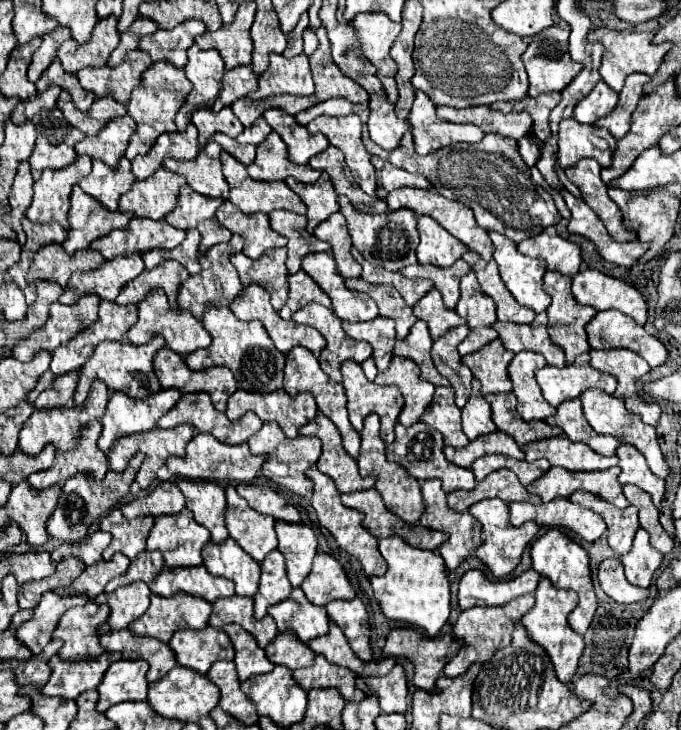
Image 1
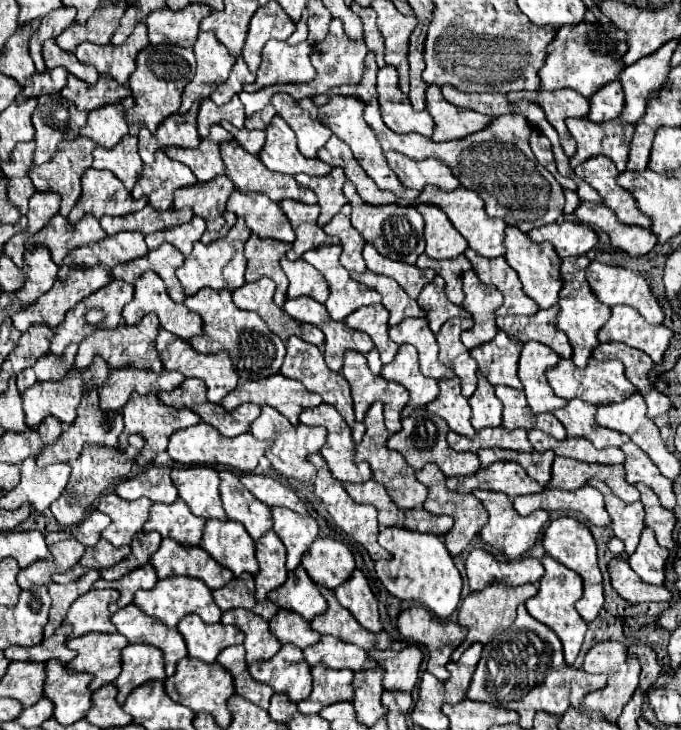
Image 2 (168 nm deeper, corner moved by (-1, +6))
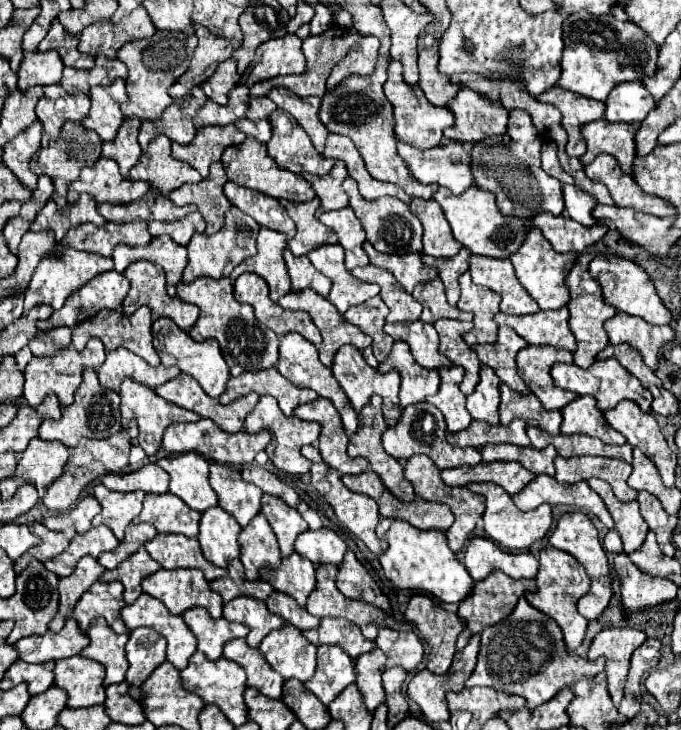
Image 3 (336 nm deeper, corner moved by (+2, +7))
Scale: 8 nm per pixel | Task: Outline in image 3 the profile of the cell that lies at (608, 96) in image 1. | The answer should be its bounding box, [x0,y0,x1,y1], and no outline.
[606,82,656,122]

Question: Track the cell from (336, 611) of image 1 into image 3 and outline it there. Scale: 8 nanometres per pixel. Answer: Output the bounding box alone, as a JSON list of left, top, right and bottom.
[336,550,390,614]

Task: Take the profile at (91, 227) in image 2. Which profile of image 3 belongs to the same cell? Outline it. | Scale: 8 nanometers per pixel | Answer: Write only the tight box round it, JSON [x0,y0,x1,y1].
[32,194,106,242]

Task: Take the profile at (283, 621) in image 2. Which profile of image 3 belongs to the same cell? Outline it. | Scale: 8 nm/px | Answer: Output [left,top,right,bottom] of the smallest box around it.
[266,590,320,630]

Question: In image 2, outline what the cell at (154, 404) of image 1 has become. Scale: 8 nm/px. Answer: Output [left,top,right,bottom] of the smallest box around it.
[99,369,185,413]

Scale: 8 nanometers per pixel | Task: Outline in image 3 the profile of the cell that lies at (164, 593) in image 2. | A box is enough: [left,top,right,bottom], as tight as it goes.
[142,568,222,618]

